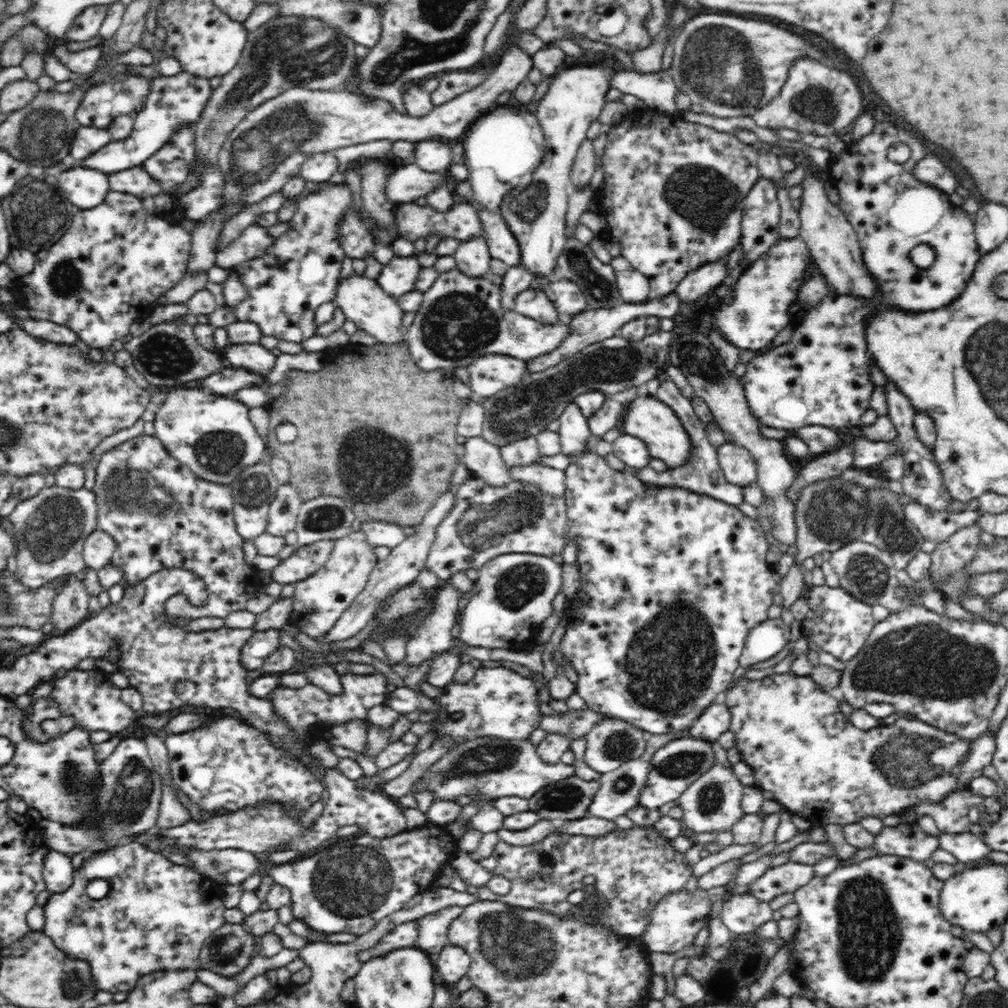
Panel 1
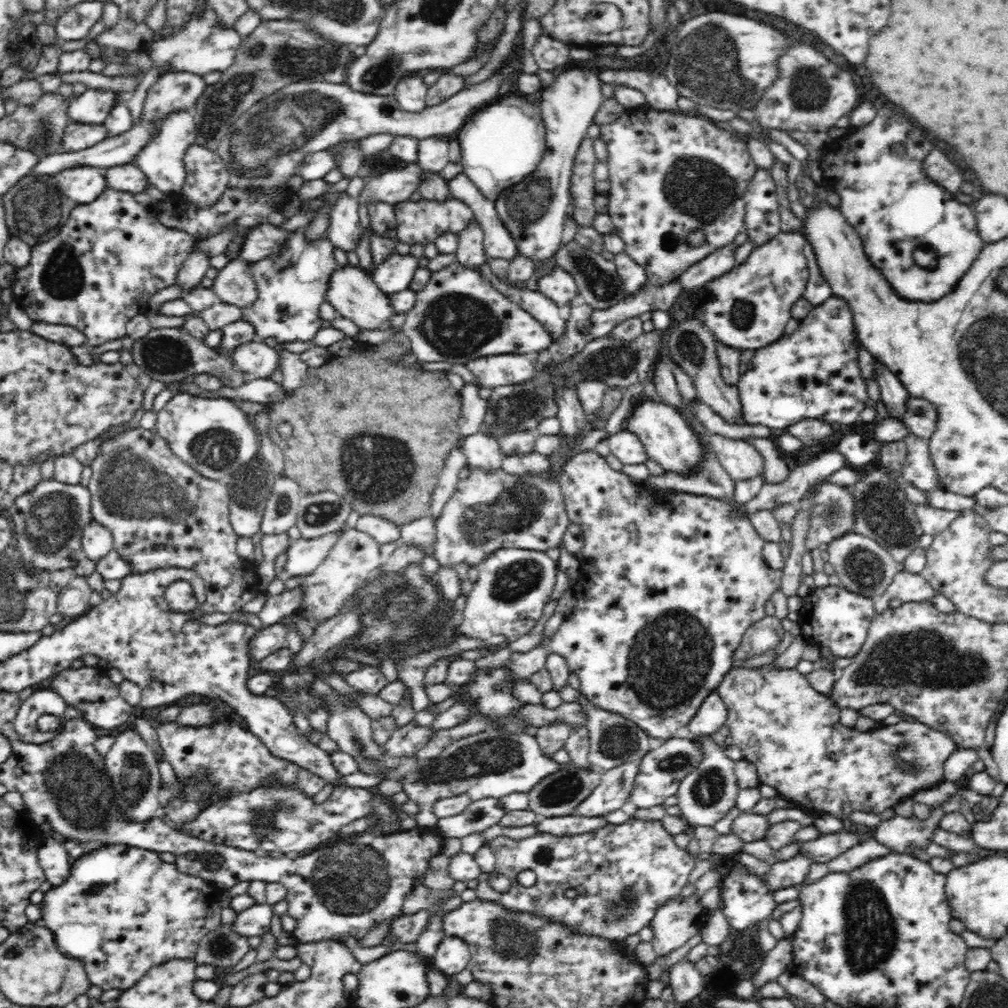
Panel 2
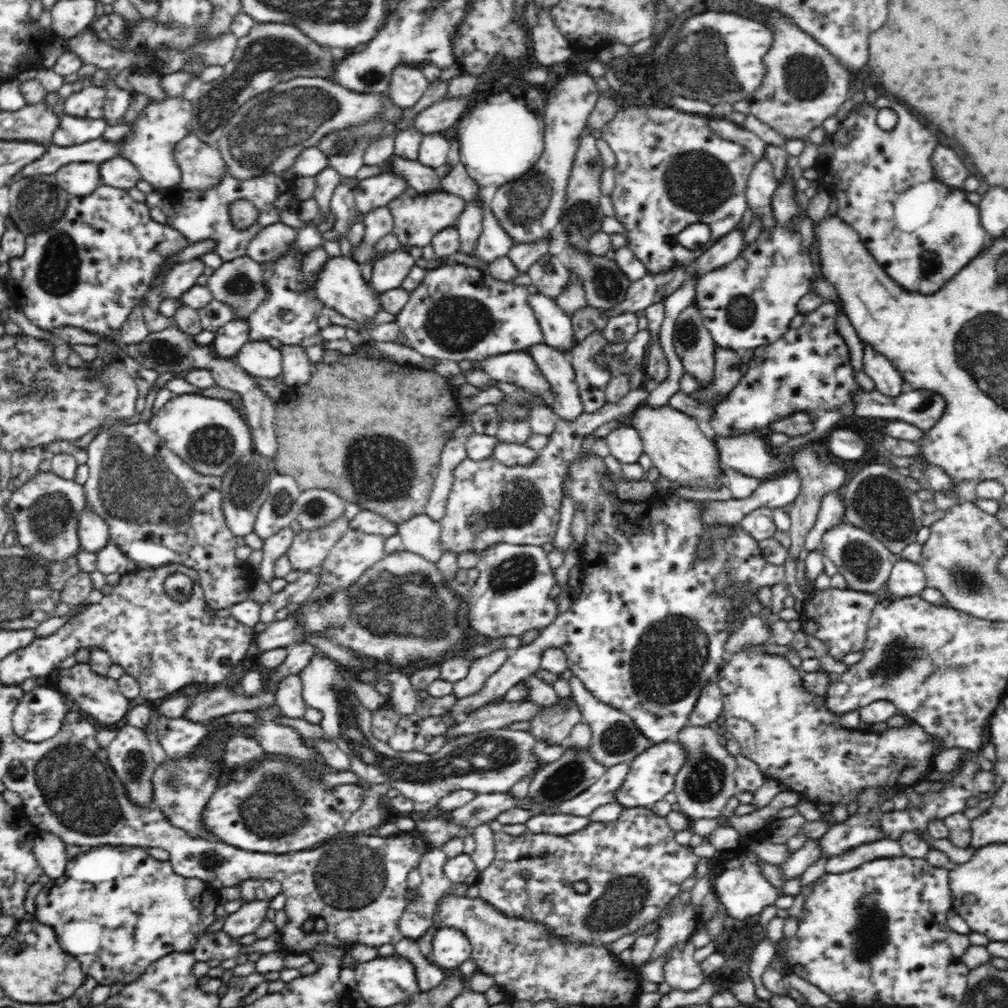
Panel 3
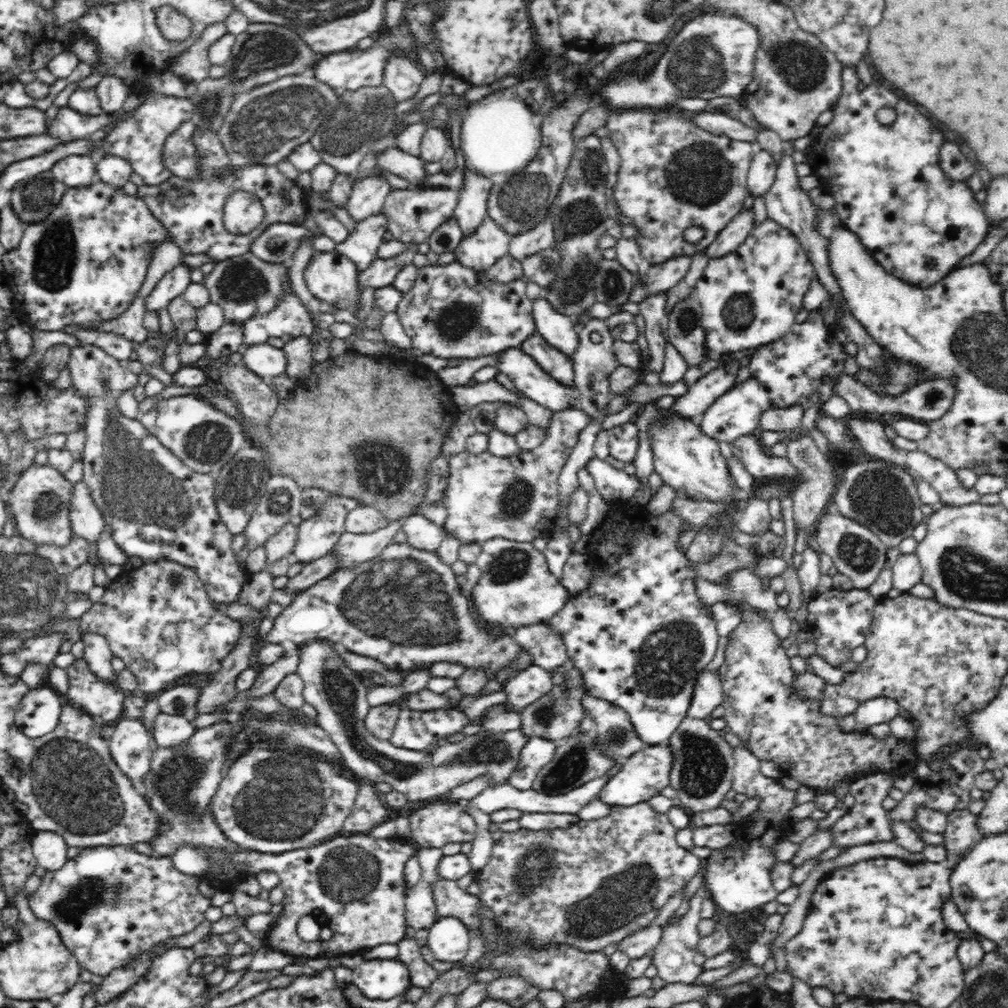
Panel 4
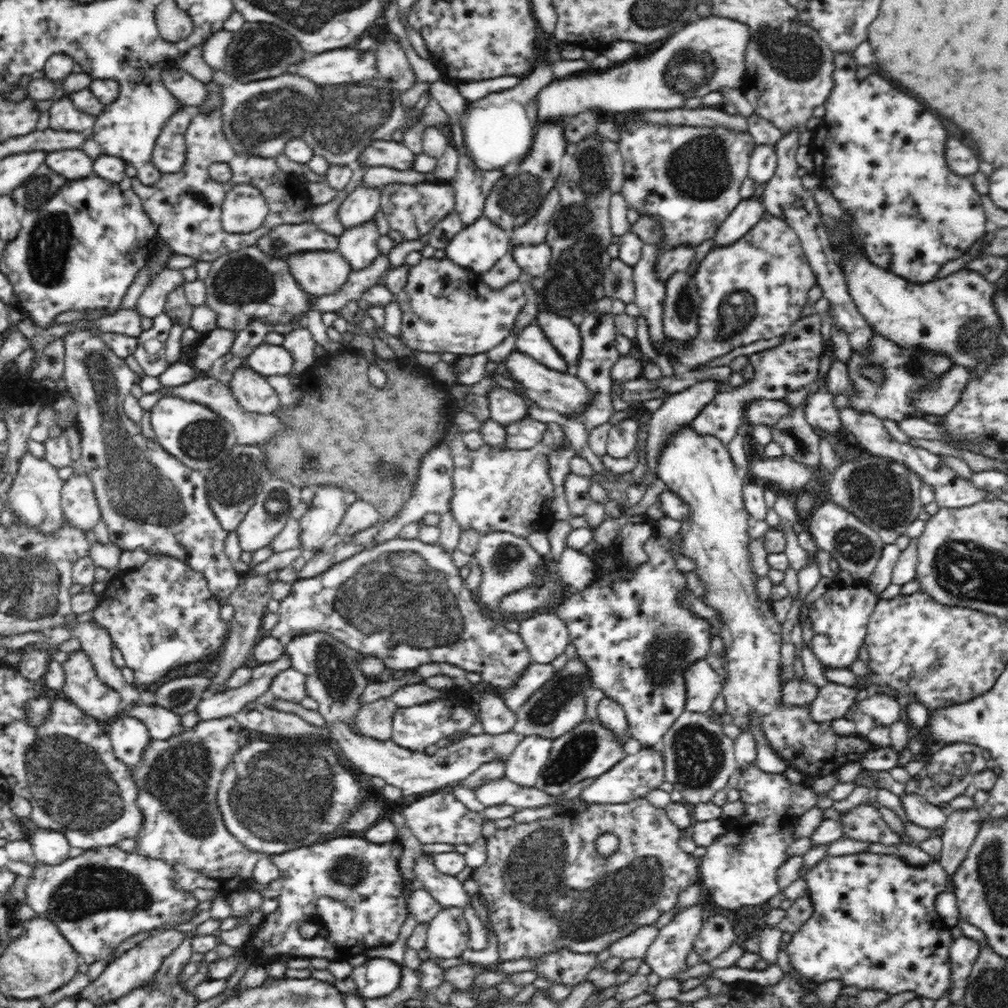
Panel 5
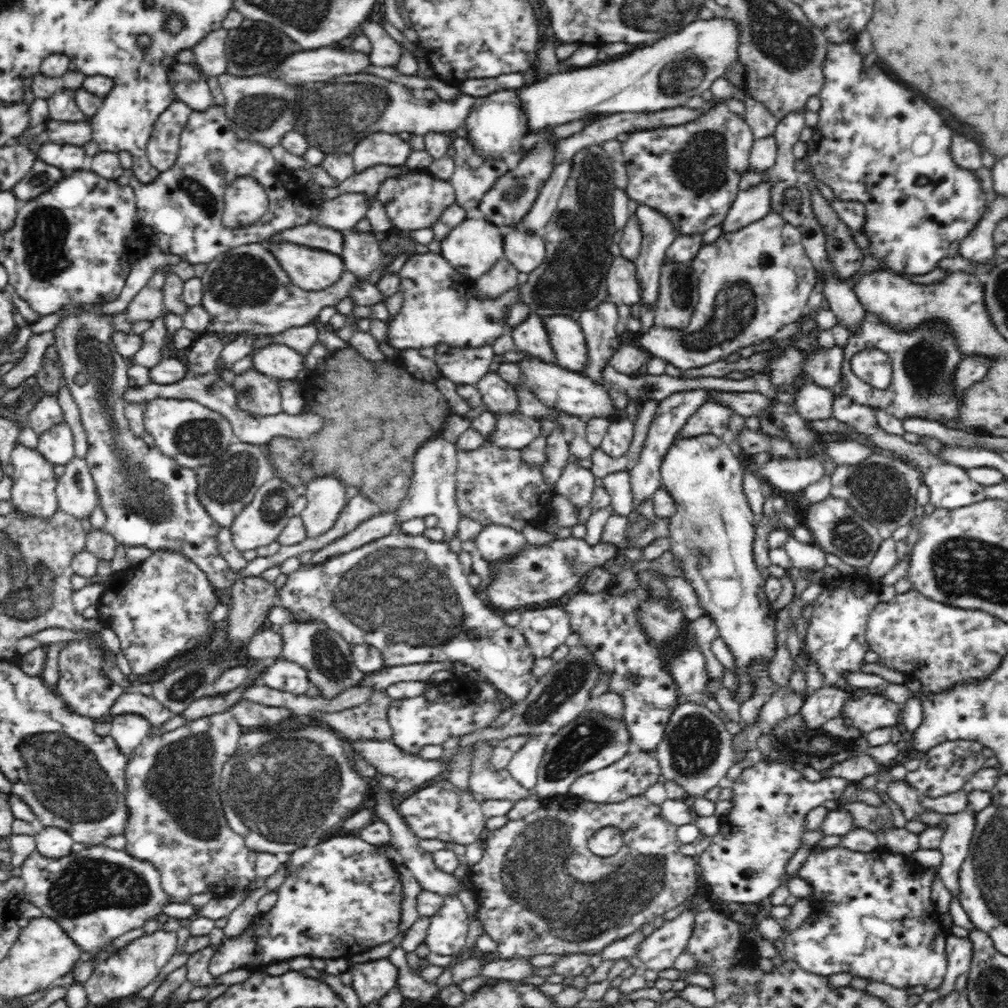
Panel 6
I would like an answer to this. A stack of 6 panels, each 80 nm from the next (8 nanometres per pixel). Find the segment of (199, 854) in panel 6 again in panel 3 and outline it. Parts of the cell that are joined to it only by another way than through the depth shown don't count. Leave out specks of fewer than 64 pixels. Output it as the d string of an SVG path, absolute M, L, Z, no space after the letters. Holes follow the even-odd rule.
M208 740L198 742L198 746L191 751L191 754L183 755L182 762L170 762L166 768L156 766L154 776L152 776L152 804L160 808L163 816L172 826L182 829L190 837L206 839L216 842L217 835L204 825L204 812L212 792L220 782L214 778L214 768L216 764L210 764L210 754L208 754Z

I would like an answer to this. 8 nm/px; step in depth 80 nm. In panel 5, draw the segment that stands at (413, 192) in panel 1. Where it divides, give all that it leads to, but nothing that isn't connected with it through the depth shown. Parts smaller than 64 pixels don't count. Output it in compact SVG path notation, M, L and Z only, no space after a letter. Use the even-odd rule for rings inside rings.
M359 185L352 191L346 200L338 208L338 219L346 229L354 228L366 224L374 214L381 210L380 187L370 187L370 185Z

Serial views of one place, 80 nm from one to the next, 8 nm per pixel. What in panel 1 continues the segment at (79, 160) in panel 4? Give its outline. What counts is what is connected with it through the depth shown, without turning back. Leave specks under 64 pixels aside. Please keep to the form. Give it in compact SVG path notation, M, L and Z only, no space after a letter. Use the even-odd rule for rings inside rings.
M71 166L59 172L58 187L68 202L81 210L98 206L110 192L108 175L89 167Z

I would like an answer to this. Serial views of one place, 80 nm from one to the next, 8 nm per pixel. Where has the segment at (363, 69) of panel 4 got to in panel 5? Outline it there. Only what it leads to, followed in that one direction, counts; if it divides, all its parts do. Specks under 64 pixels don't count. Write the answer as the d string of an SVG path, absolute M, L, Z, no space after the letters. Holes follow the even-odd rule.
M353 46L308 54L292 66L289 72L306 77L316 85L340 85L379 79L376 53L361 51Z

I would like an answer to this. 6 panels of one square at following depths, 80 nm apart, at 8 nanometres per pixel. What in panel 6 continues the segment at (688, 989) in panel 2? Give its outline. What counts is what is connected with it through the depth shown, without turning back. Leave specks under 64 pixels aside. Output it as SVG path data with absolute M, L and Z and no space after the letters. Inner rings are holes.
M689 907L676 918L666 921L661 927L638 944L636 956L650 970L674 968L676 958L685 950L694 927L694 916L699 910Z

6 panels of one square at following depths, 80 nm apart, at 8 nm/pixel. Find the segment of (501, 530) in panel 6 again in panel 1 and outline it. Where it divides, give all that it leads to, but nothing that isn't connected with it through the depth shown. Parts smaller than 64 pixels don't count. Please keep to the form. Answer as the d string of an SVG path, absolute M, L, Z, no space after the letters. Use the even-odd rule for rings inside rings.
M513 551L510 554L498 554L478 570L478 575L478 580L472 588L470 602L466 604L463 612L459 637L462 643L474 648L501 648L512 651L525 645L527 640L534 636L532 633L538 631L551 616L552 602L563 586L561 565L540 554L518 554Z

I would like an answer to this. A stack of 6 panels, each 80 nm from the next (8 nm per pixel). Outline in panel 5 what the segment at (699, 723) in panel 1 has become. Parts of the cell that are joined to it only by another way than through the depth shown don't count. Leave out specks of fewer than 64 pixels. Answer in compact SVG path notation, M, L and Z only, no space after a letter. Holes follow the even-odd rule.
M706 659L696 660L684 670L686 683L686 710L706 713L723 688L722 677L714 671Z

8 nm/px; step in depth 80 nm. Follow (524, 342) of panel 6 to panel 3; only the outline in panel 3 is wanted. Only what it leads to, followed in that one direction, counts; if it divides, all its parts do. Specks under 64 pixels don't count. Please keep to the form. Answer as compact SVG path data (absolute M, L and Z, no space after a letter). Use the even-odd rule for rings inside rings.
M545 342L530 346L527 352L536 361L542 375L552 386L551 409L559 418L578 418L584 409L580 400L579 386L575 381L575 371L573 366L564 359L564 353Z

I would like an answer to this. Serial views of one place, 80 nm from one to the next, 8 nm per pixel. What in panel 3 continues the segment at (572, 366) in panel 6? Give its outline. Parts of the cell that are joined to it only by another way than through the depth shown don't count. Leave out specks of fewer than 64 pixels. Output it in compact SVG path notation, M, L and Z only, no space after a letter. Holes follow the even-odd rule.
M538 292L529 294L528 305L534 311L546 344L560 350L576 346L571 316L564 314L553 298Z

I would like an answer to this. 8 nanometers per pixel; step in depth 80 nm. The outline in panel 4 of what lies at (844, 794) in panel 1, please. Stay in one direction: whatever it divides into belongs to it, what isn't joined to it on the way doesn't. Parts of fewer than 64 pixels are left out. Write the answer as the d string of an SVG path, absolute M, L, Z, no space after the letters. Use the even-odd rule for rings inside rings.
M748 604L744 608L742 624L728 636L729 644L725 652L725 659L717 672L722 683L724 700L724 721L726 729L733 732L748 747L748 750L758 760L772 760L783 775L790 774L794 780L801 784L801 789L807 792L816 790L831 790L842 782L854 782L860 774L868 772L887 772L897 774L910 774L916 768L916 762L922 760L914 753L914 742L918 738L906 741L896 739L889 735L886 739L878 739L866 732L846 733L840 729L839 720L834 717L822 716L819 713L820 700L803 700L794 691L794 676L796 673L790 667L790 659L780 640L772 632L772 624L762 618L762 614L748 612Z

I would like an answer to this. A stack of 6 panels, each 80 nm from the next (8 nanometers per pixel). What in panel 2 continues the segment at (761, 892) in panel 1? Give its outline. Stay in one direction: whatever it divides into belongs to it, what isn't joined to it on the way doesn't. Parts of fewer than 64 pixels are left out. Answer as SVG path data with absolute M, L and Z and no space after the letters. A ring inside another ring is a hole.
M800 852L788 861L771 862L769 872L764 876L766 885L773 892L780 890L780 888L797 886L799 883L804 882L804 878L808 876L811 863L810 859Z

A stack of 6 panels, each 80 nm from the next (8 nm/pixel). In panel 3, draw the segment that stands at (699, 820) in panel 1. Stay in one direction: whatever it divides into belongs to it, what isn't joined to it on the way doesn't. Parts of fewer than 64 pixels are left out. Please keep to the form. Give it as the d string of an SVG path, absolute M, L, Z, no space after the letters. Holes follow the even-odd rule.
M688 723L686 728L682 727L678 732L676 740L682 745L682 749L686 749L686 762L674 776L673 791L680 805L679 811L690 820L720 816L726 802L737 793L734 778L737 767L735 756L728 753L728 750L718 742L712 728L696 728L694 724Z

